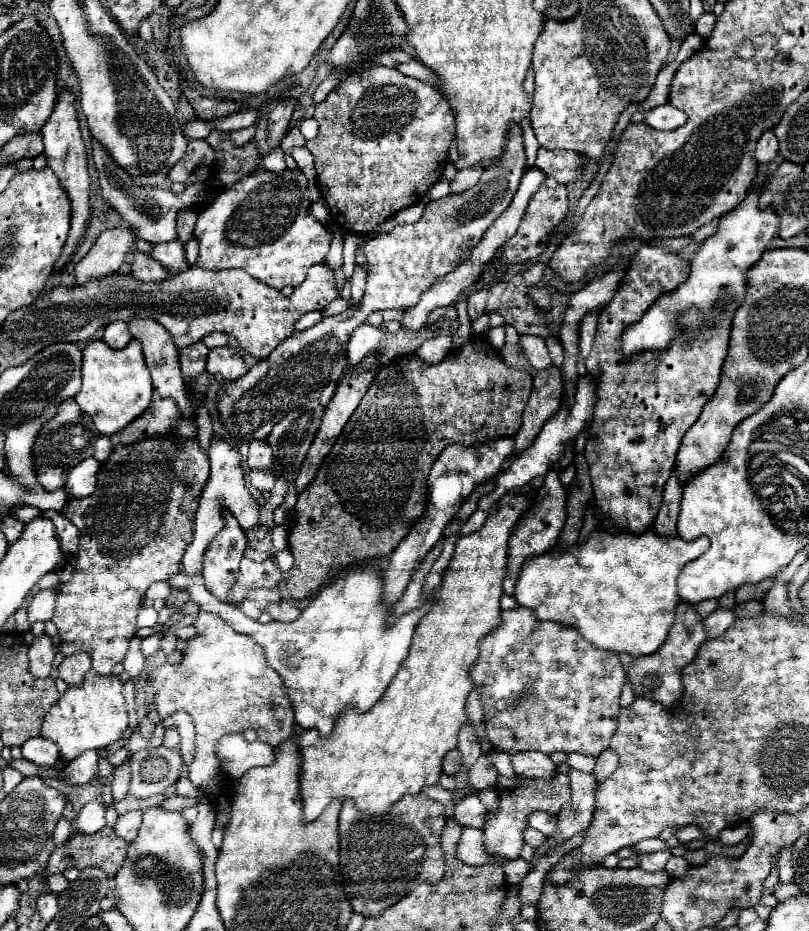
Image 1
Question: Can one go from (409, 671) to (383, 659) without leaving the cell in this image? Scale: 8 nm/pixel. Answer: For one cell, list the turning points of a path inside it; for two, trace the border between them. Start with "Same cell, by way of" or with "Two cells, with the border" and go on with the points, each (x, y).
Two cells, with the border (365, 711), (371, 709), (383, 696), (389, 683), (397, 674), (401, 663), (407, 658), (415, 627), (423, 618)

